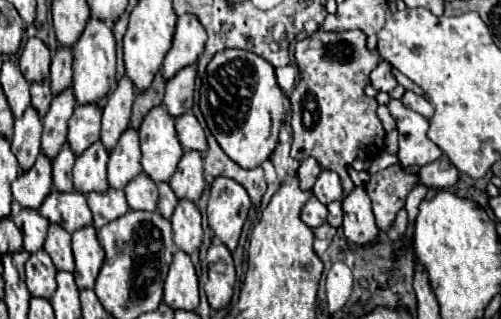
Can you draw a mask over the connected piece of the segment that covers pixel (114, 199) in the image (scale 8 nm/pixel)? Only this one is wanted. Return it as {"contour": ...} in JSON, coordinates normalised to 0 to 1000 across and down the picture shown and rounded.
{"contour":[[[224,589],[212,608],[176,608],[176,652],[184,658],[192,721],[255,665],[248,602]]]}

